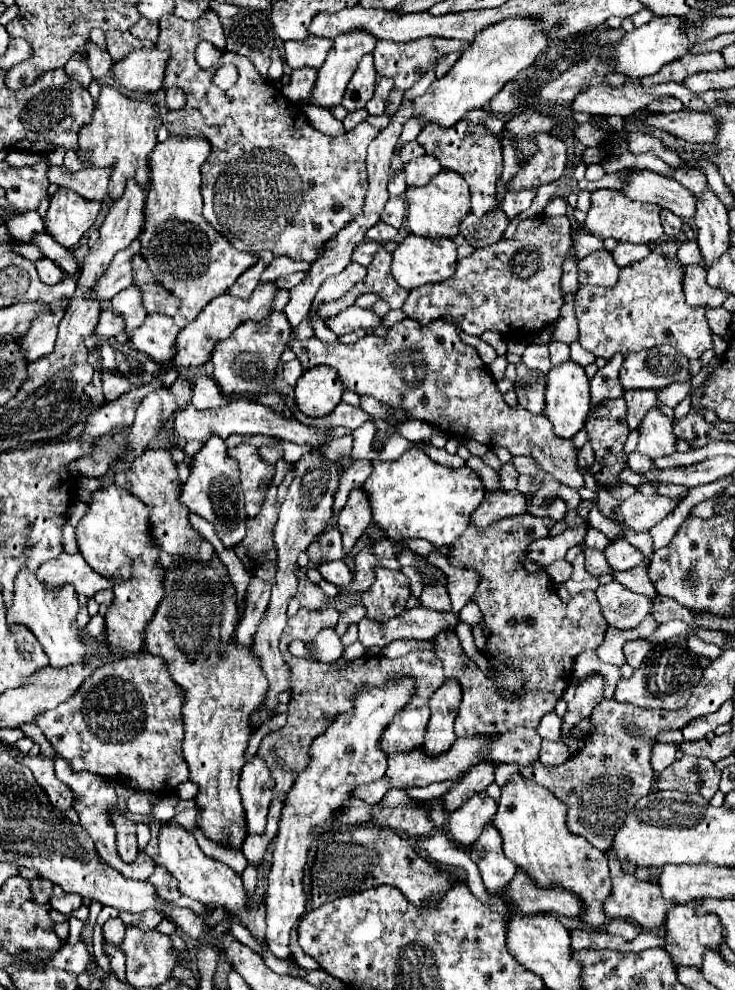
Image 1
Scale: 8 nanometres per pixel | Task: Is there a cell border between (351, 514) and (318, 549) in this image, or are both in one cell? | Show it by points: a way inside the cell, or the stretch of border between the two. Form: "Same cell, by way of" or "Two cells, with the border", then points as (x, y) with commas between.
Two cells, with the border (337, 526), (337, 528), (339, 529), (339, 534), (341, 534), (342, 536), (343, 550), (345, 551), (346, 558)

